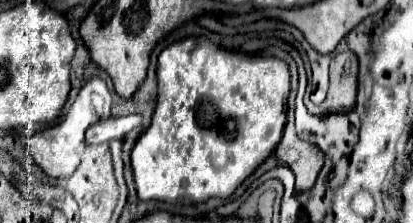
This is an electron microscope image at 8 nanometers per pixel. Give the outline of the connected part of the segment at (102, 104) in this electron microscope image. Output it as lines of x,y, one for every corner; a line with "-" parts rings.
99,76
89,78
89,82
83,84
81,92
77,94
77,100
73,102
73,106
69,108
65,120
57,126
45,128
37,134
33,134
27,140
27,148
29,154
33,156
33,160
43,168
45,174
59,178
59,176
71,176
81,160
81,152
85,148
85,130
103,118
109,118
109,108
111,108
111,94
107,90
105,80
101,80

